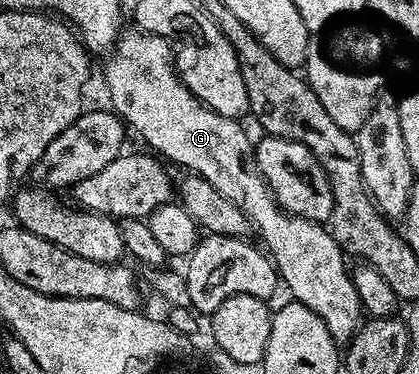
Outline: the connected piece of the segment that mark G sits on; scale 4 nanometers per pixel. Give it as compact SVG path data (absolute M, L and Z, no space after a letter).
M131 28L128 34L127 31L120 33L113 47L113 53L107 60L107 94L111 97L110 105L114 113L118 114L130 129L132 126L152 146L150 149L156 155L162 156L168 163L176 162L179 166L188 166L191 169L188 171L192 175L204 178L206 182L213 184L213 188L217 188L217 192L221 192L221 196L233 200L233 204L237 204L237 208L241 208L241 212L245 212L245 216L251 221L254 233L256 235L259 233L263 237L262 245L274 262L282 285L291 289L290 297L305 308L317 312L317 316L321 316L325 328L329 328L337 344L350 343L361 325L361 307L357 288L354 287L354 280L349 273L345 251L341 249L338 240L326 225L310 222L307 218L298 218L295 214L289 214L281 209L271 194L263 173L259 170L253 149L253 138L251 142L250 136L243 131L244 123L210 110L180 80L175 72L173 46L168 39L138 28Z

